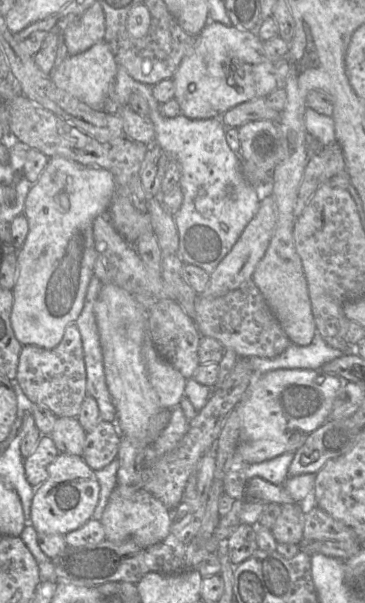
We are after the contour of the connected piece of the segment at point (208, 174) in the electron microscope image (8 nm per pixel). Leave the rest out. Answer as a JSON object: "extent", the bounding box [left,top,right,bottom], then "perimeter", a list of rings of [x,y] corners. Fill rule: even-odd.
{"extent":[102,67,260,274],"perimeter":[[[118,67],[102,111],[117,113],[128,104],[134,93],[142,95],[148,102],[150,112],[147,117],[154,125],[154,144],[159,145],[182,166],[179,186],[183,202],[174,215],[179,235],[177,254],[184,263],[196,265],[210,274],[256,215],[260,206],[256,187],[244,177],[242,160],[226,141],[227,128],[222,118],[190,119],[182,114],[169,118],[161,115],[158,110],[160,103],[152,94],[152,85],[134,80],[122,67]]]}

